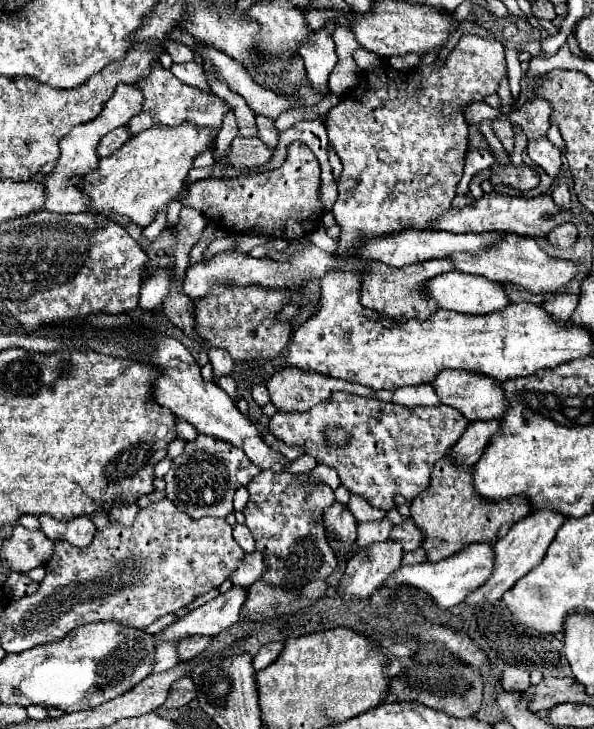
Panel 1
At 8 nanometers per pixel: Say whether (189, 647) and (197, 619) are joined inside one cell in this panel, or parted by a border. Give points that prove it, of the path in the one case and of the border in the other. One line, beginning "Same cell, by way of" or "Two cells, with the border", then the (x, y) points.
Two cells, with the border (181, 639), (187, 638), (188, 636), (195, 636), (196, 634), (213, 637)

